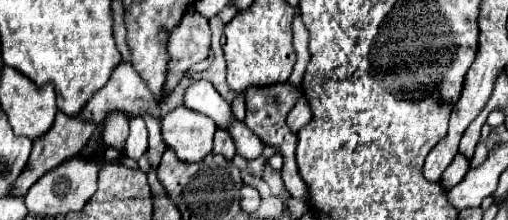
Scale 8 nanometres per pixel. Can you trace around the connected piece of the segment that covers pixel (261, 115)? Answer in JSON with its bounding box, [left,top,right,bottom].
[244,83,298,147]

